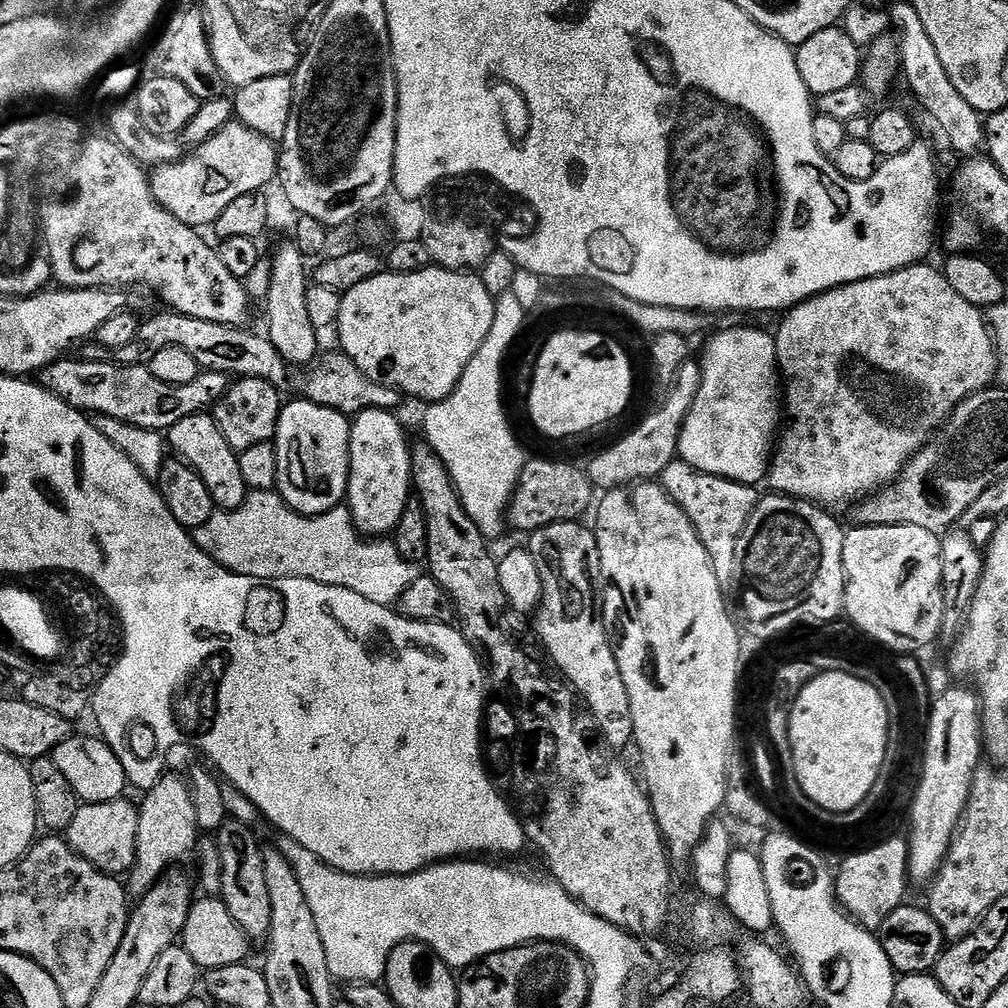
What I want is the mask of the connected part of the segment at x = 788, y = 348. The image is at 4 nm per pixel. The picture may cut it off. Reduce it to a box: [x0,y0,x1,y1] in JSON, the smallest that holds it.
[766,262,997,506]

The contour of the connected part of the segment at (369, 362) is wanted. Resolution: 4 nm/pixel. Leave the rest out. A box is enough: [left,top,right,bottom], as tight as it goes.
[334,266,495,402]

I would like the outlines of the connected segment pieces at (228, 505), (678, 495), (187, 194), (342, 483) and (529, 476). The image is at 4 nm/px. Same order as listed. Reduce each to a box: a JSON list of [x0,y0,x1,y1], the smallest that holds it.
[[166,415,250,512],[658,458,757,586],[150,122,278,230],[274,398,351,516],[507,459,594,534]]

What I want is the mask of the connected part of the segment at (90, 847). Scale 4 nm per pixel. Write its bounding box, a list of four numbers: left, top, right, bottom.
[66,798,139,874]

